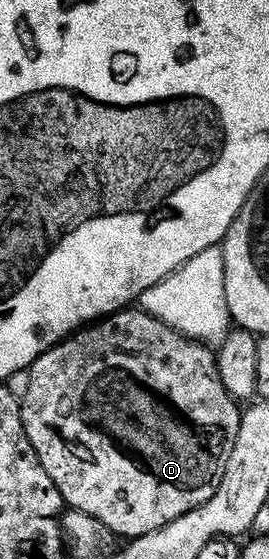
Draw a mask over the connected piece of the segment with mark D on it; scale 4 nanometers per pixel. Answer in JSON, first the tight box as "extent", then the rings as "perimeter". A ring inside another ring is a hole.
{"extent":[20,309,242,540],"perimeter":[[[141,309],[115,311],[113,315],[78,328],[73,335],[67,335],[65,339],[53,343],[47,351],[40,353],[40,357],[36,357],[36,361],[28,368],[28,385],[20,397],[20,406],[24,433],[28,433],[28,441],[32,449],[36,449],[40,465],[44,465],[44,473],[48,473],[56,489],[60,489],[63,504],[67,508],[96,517],[101,523],[108,525],[115,536],[126,535],[127,540],[152,533],[168,525],[168,521],[176,521],[176,517],[196,509],[204,501],[208,501],[212,493],[216,493],[224,477],[224,465],[228,465],[228,453],[232,453],[232,445],[236,441],[236,433],[242,420],[239,404],[229,395],[218,376],[215,352],[207,344],[182,335],[164,321]]]}

